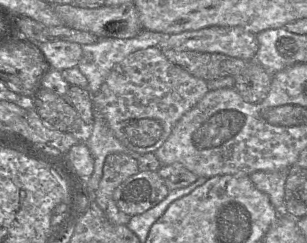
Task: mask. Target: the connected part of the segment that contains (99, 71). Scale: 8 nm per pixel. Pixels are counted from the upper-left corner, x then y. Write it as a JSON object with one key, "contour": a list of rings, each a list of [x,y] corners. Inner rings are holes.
{"contour":[[[143,31],[139,35],[120,38],[99,38],[93,44],[81,45],[83,55],[77,68],[87,80],[87,90],[93,96],[99,90],[112,68],[136,50],[157,47],[170,34]]]}

